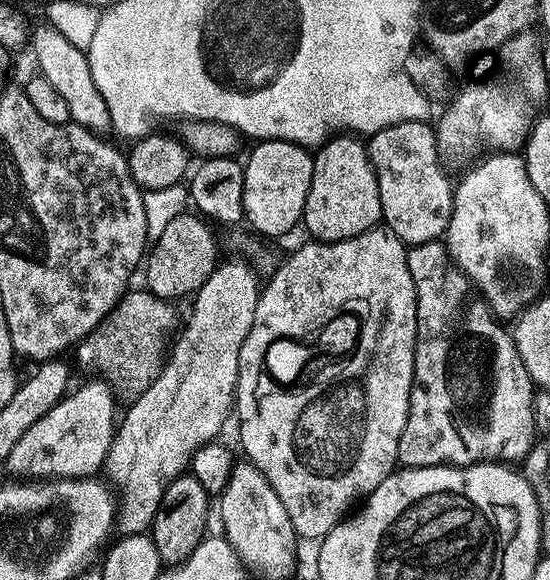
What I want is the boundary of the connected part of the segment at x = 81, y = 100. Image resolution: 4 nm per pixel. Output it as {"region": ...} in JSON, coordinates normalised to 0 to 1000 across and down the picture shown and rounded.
{"region":[[[91,45],[78,48],[64,66],[64,103],[71,109],[69,122],[82,134],[89,134],[89,141],[96,141],[96,148],[111,160],[111,169],[118,169],[118,183],[125,183],[125,197],[135,212],[158,221],[182,238],[193,236],[193,228],[204,226],[198,183],[191,183],[191,169],[184,169],[176,141],[169,141],[156,88],[125,72],[124,66],[115,64],[104,50]]]}

